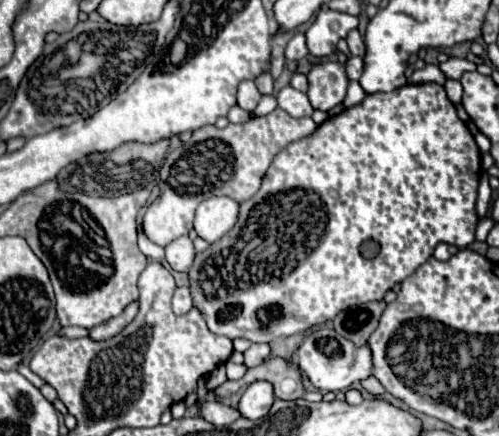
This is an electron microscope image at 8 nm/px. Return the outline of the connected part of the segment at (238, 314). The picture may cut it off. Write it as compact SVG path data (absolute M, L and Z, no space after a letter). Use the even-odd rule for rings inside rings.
M425 83L425 85L403 85L389 93L375 93L367 95L359 105L345 109L343 113L329 117L325 123L321 123L315 133L311 133L305 139L289 143L285 149L281 149L273 163L269 165L263 183L259 191L241 203L239 207L239 219L237 225L229 231L231 239L219 239L211 243L205 251L195 255L195 261L189 269L189 281L191 281L191 297L195 309L203 315L207 327L215 335L225 335L229 339L243 337L253 343L271 343L277 337L283 335L295 335L303 333L305 329L313 325L321 325L325 321L335 319L339 311L345 311L349 307L379 301L385 297L389 289L393 289L395 283L403 283L419 265L423 265L431 255L437 243L449 243L459 249L471 245L475 241L475 227L477 227L477 213L475 213L475 199L477 199L477 185L481 177L481 155L475 145L473 135L469 133L467 125L457 117L457 111L453 103L447 99L447 93L437 83ZM373 241L379 245L379 253L375 257L363 257L363 243Z

